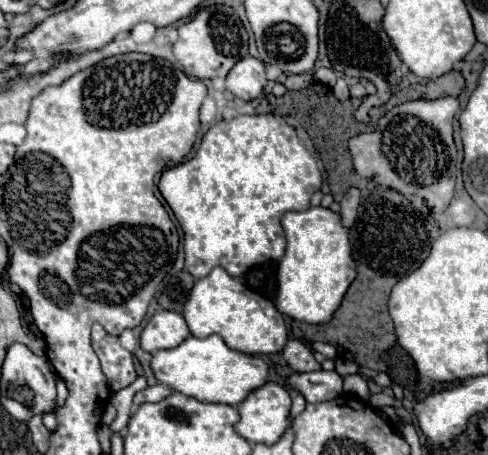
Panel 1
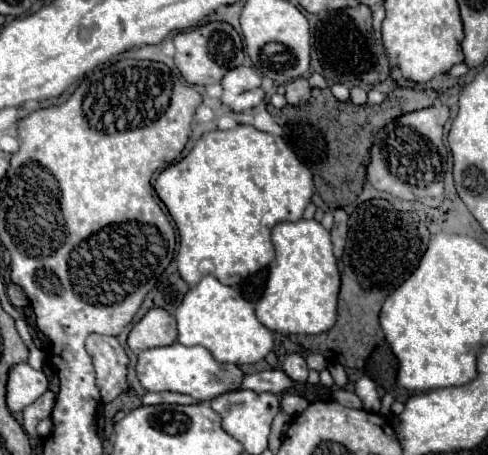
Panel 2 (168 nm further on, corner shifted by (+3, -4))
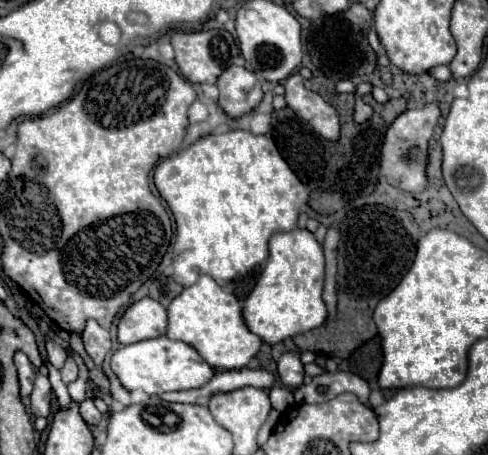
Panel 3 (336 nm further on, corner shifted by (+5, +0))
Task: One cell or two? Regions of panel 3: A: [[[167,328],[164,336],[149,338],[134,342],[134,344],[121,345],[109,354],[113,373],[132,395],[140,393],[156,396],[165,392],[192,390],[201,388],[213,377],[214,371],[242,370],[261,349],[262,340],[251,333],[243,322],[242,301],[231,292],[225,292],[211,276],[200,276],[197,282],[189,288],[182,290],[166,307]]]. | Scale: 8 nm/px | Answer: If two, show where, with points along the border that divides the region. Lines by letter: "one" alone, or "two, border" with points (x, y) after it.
A: two, border (164, 335), (187, 343), (214, 370)

